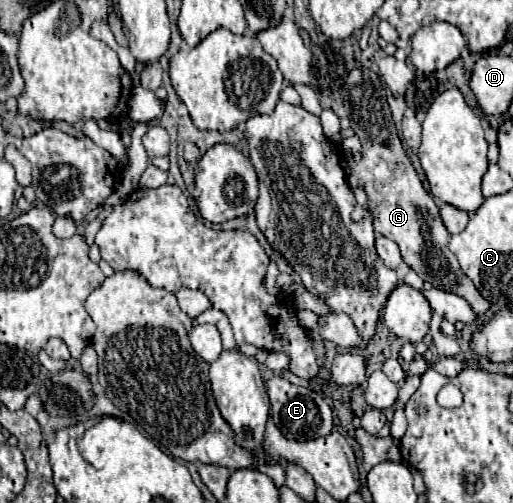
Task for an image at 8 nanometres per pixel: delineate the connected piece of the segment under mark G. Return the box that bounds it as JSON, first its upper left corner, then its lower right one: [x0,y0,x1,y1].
[341,67,489,317]

